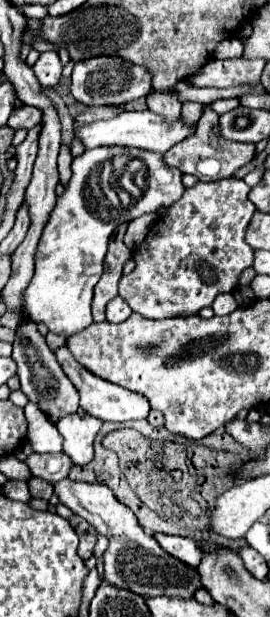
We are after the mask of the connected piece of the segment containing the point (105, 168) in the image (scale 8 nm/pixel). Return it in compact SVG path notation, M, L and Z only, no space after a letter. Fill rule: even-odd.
M89 149L73 159L71 171L73 177L43 229L35 255L35 275L23 295L25 315L35 323L45 323L51 333L65 337L93 323L93 287L101 279L107 243L115 227L145 213L155 213L161 205L173 205L185 191L181 171L167 167L161 155L141 149ZM121 175L127 175L127 185L119 183Z

